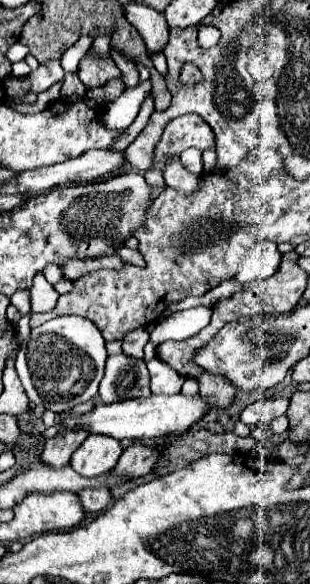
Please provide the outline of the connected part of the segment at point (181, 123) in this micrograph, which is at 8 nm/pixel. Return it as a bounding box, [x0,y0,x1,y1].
[153,114,215,170]

